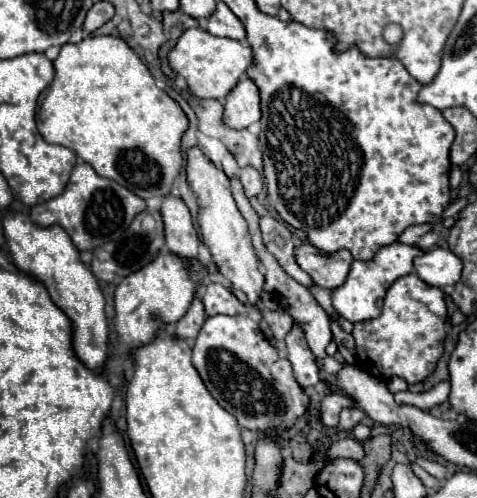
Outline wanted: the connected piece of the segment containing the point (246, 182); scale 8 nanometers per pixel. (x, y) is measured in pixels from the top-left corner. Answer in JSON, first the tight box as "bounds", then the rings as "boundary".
{"bounds":[240,167,264,199],"boundary":[[[246,167],[246,169],[240,171],[240,181],[242,181],[242,185],[244,185],[244,193],[246,193],[248,199],[260,195],[262,189],[264,189],[262,175],[260,175],[256,169],[252,169],[252,167]]]}

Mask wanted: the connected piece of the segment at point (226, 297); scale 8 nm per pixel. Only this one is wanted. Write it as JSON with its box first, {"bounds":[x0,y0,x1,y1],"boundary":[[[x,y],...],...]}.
{"bounds":[202,283,250,315],"boundary":[[[212,283],[202,291],[202,301],[206,307],[206,315],[218,315],[218,313],[238,315],[238,313],[250,311],[250,307],[240,303],[230,289],[226,289],[224,285],[218,285],[218,283]]]}

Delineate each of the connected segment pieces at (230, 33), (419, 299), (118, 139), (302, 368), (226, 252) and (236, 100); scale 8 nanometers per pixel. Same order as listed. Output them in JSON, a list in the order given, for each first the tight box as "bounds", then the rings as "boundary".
[{"bounds":[208,1,246,41],"boundary":[[[218,1],[214,15],[208,19],[208,33],[216,37],[230,37],[236,41],[246,41],[244,25],[222,1]]]},{"bounds":[352,273,446,385],"boundary":[[[408,273],[392,283],[384,297],[382,315],[378,319],[362,321],[354,325],[352,337],[356,339],[356,357],[358,365],[364,367],[370,375],[378,379],[402,377],[408,385],[422,383],[428,375],[434,373],[438,359],[444,355],[444,339],[446,339],[446,301],[444,293],[438,287],[426,285],[416,273]]]},{"bounds":[38,35,188,201],"boundary":[[[94,35],[82,39],[82,43],[62,45],[58,59],[54,61],[56,77],[40,93],[38,99],[38,131],[48,143],[64,145],[78,157],[94,167],[100,177],[112,179],[144,201],[152,197],[166,197],[172,189],[176,175],[182,169],[180,141],[188,129],[188,117],[180,105],[162,89],[156,87],[154,77],[140,57],[128,47],[122,37]]]},{"bounds":[286,325,320,389],"boundary":[[[294,325],[292,331],[286,335],[286,347],[288,347],[288,361],[292,363],[292,371],[300,387],[306,389],[316,385],[320,381],[320,371],[298,325]]]},{"bounds":[186,147,264,307],"boundary":[[[192,147],[192,151],[188,151],[186,173],[188,173],[188,183],[190,183],[192,191],[198,195],[198,205],[200,205],[198,225],[200,225],[204,243],[210,247],[214,265],[232,283],[234,289],[238,289],[246,295],[250,305],[258,307],[262,289],[264,289],[264,275],[258,267],[258,257],[252,247],[248,225],[244,223],[244,217],[240,215],[236,201],[232,199],[230,179],[226,177],[226,173],[222,169],[218,169],[214,163],[206,161],[206,157],[202,155],[202,151],[198,147]]]},{"bounds":[224,77,260,129],"boundary":[[[248,77],[240,79],[238,85],[226,95],[224,123],[232,129],[246,129],[260,121],[260,91]]]}]

